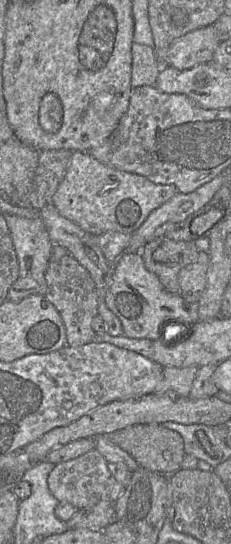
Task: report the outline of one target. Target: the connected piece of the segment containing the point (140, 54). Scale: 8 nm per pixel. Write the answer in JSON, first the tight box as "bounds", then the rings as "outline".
{"bounds":[131,42,163,86],"outline":[[[134,42],[132,44],[131,86],[154,86],[163,65],[158,60],[155,50]]]}

